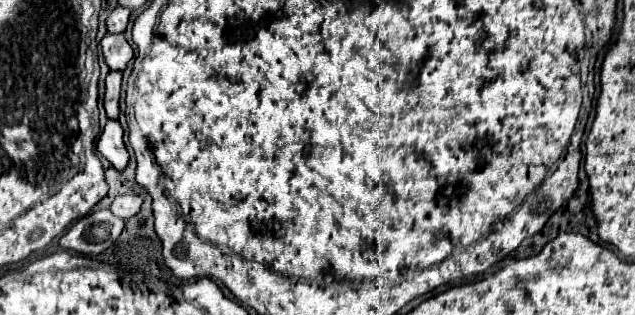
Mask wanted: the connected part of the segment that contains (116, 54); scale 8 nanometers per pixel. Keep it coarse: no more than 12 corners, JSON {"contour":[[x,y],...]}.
{"contour":[[123,34],[101,40],[111,70],[125,70],[133,48]]}

